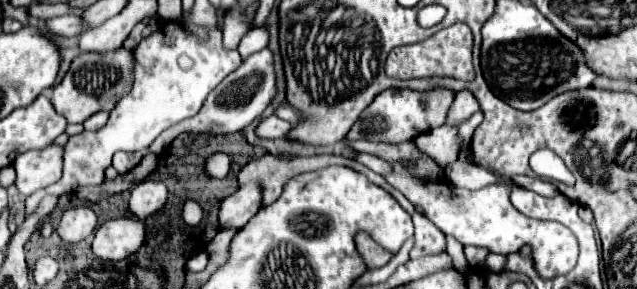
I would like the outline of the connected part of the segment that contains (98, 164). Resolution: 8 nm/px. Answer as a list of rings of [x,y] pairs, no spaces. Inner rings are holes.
[[[164,22],[150,36],[142,38],[134,48],[134,84],[132,90],[116,102],[106,126],[98,132],[82,132],[70,136],[64,146],[64,174],[50,188],[38,190],[26,198],[26,216],[34,212],[46,194],[62,196],[74,192],[80,186],[100,184],[104,180],[104,168],[112,164],[116,150],[146,152],[150,144],[170,126],[192,118],[204,106],[208,94],[240,66],[242,58],[238,50],[226,50],[222,44],[222,32],[218,28],[208,30],[206,38],[200,38],[178,22]]]

